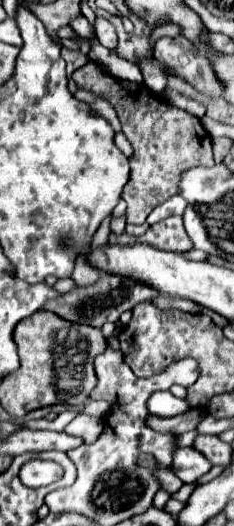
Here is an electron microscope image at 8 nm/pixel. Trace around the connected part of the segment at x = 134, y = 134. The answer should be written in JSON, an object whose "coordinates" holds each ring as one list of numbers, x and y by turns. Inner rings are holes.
{"coordinates":[[87,63,83,65,81,69,77,69,73,73,73,81,77,83,79,89,87,89,103,99,107,99,113,109,117,111,119,119,121,119,121,125,123,125,123,133,125,137,129,139,131,147,133,147,133,155,129,157,129,165,131,165,131,177,123,189,123,199,127,203,127,223,135,223,135,225,141,225,145,223,147,215,157,207,161,205,165,199,173,197,177,193,177,183,179,183,179,175,181,171,189,169,189,167,195,167,195,165,213,165,213,145,211,145,211,137,209,133,203,129,201,121,193,115,189,115,187,111,181,111,177,109,173,103,167,103,167,101,161,101,161,99,153,99,151,91,143,85,143,83,129,83,129,81,121,81,111,77,111,75,105,75,101,73,95,63]]}

